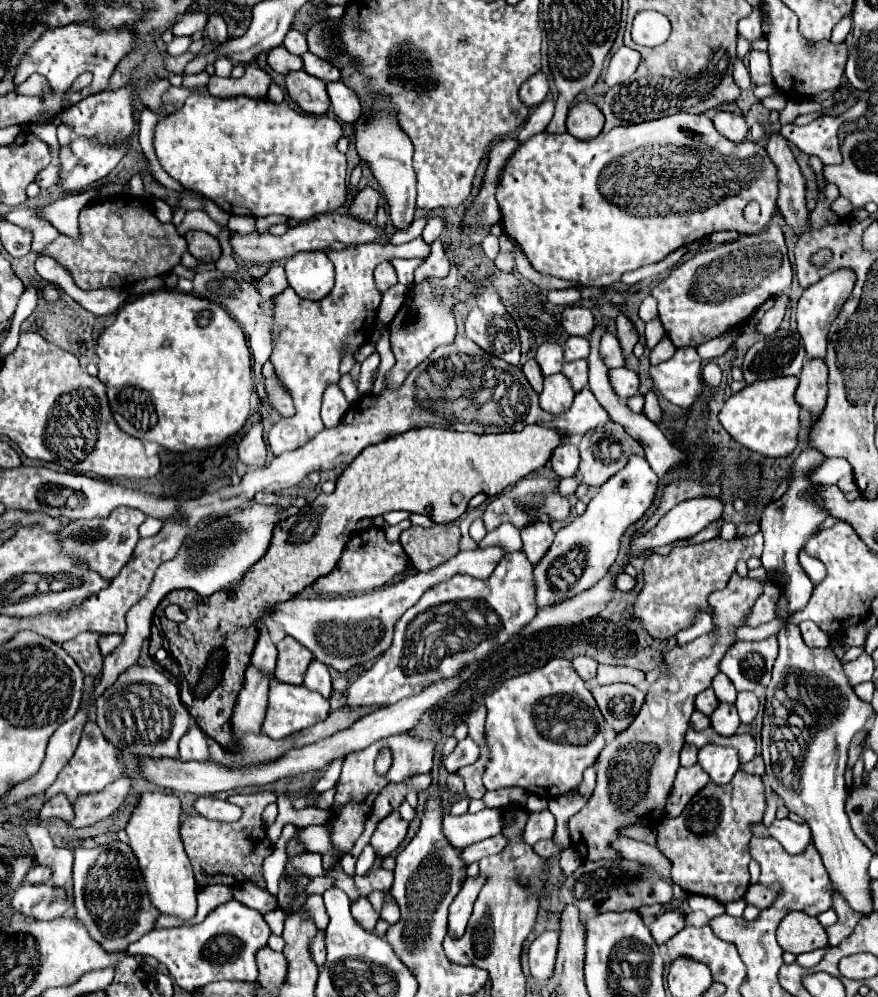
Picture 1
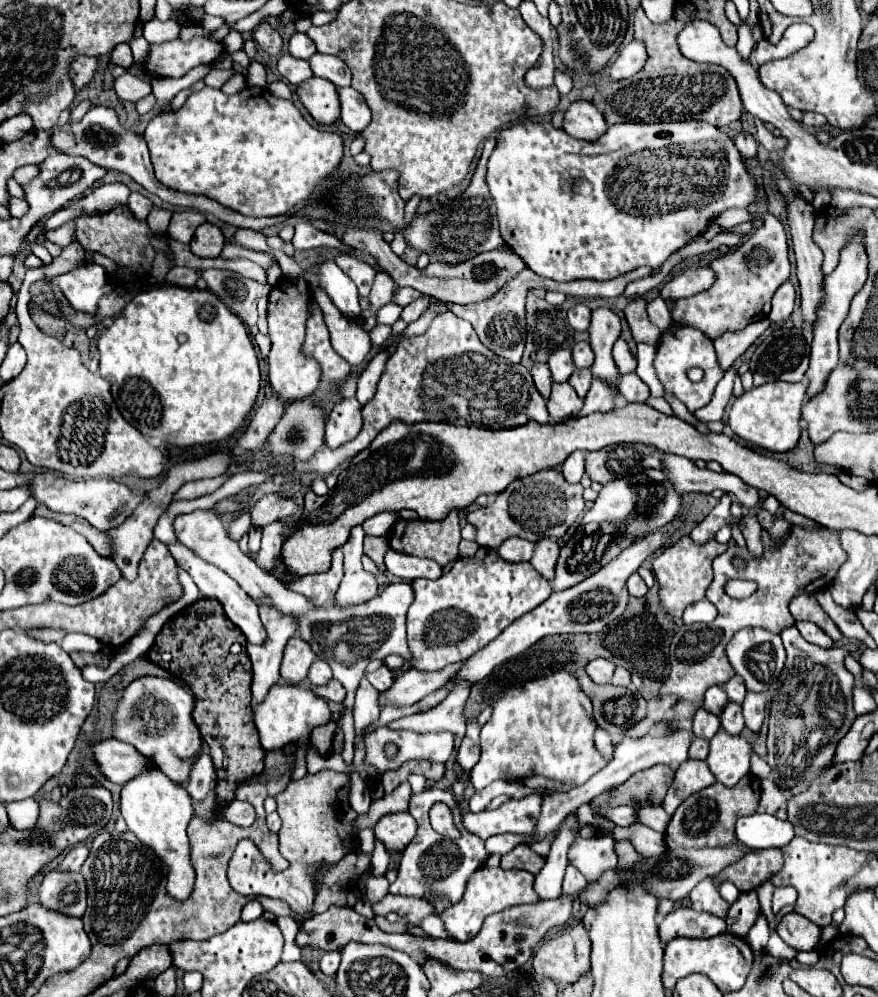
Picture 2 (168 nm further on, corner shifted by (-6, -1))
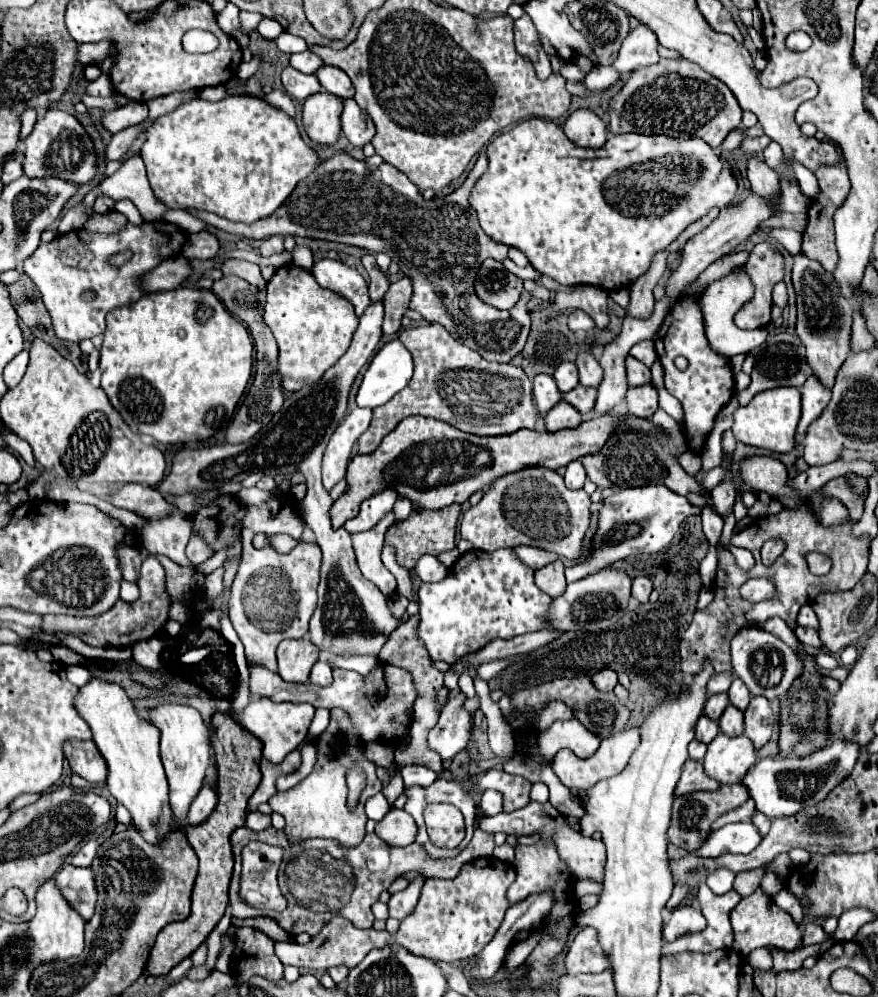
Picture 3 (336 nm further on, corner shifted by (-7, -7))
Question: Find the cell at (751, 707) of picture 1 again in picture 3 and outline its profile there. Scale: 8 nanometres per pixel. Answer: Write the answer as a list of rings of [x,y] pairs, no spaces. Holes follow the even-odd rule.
[[[752,697],[748,709],[744,711],[744,735],[754,743],[756,749],[760,749],[772,735],[772,723],[774,713],[768,699]]]

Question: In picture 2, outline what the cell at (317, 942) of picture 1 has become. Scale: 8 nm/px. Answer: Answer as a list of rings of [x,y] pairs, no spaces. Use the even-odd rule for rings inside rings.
[[[325,953],[321,957],[321,971],[325,975],[335,975],[337,969],[339,969],[339,961],[341,961],[339,953]]]

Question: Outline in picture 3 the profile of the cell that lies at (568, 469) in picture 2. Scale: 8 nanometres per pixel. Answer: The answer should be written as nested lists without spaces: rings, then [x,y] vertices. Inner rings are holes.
[[[572,461],[568,467],[566,467],[566,473],[564,473],[564,479],[566,479],[566,487],[568,489],[580,489],[586,481],[586,471],[584,471],[584,465],[580,461]]]

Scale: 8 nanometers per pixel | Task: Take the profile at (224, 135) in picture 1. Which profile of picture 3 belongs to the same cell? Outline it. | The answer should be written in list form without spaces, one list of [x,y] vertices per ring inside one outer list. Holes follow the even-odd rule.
[[[228,95],[216,103],[206,99],[184,103],[182,107],[158,117],[154,125],[148,127],[140,155],[146,163],[154,195],[168,209],[192,207],[242,223],[270,217],[290,197],[294,187],[320,163],[318,153],[300,137],[294,119],[254,95]]]

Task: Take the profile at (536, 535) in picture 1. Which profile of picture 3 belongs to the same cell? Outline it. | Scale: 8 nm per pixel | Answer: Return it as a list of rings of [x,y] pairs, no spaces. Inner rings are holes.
[[[556,559],[556,563],[540,567],[534,575],[536,575],[536,585],[550,597],[558,597],[564,593],[566,579],[564,579],[564,563],[560,559]]]

